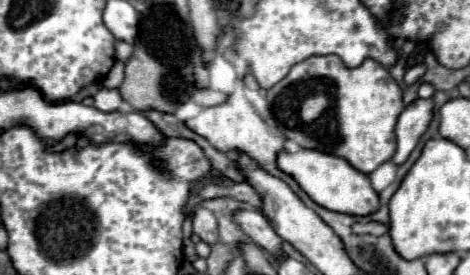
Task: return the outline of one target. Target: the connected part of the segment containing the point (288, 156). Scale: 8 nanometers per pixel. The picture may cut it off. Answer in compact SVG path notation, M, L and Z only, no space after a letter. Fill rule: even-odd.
M300 149L296 153L282 151L278 155L278 167L284 173L292 175L314 203L330 211L350 213L350 215L372 215L380 209L380 197L374 191L368 175L354 169L346 159L312 149Z

